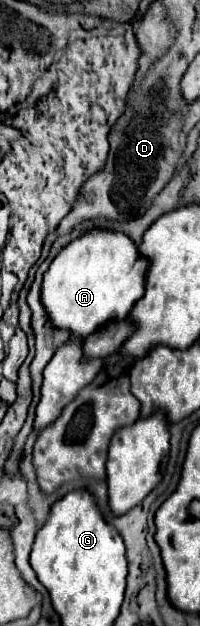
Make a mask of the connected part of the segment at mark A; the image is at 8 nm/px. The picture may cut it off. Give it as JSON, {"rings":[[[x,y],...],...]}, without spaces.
{"rings":[[[93,230],[65,246],[51,262],[41,284],[41,304],[53,328],[87,338],[109,322],[125,320],[145,292],[147,260],[119,232]]]}

